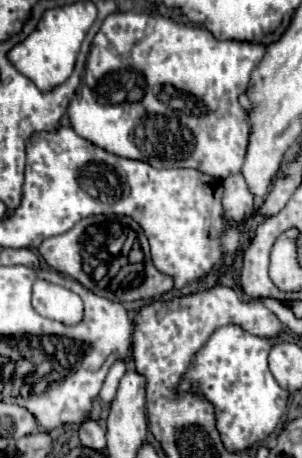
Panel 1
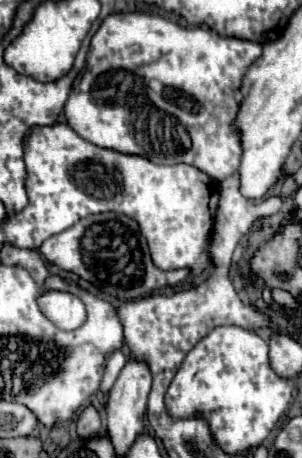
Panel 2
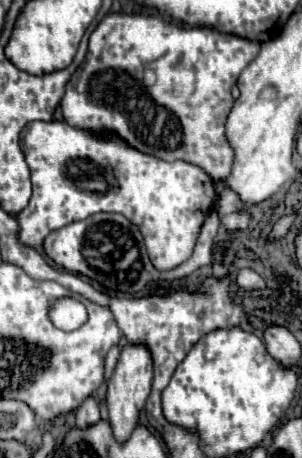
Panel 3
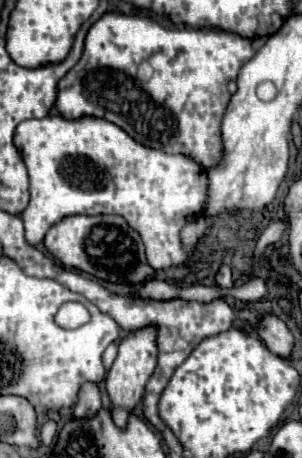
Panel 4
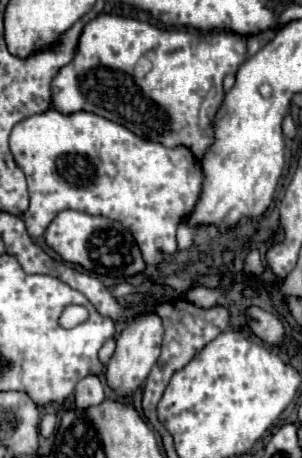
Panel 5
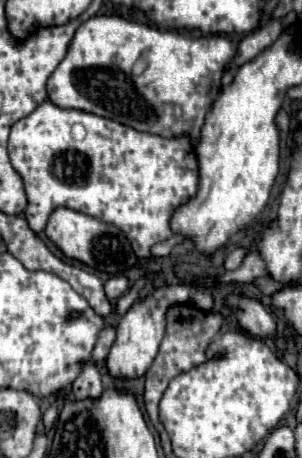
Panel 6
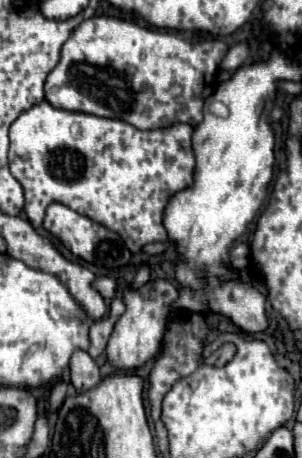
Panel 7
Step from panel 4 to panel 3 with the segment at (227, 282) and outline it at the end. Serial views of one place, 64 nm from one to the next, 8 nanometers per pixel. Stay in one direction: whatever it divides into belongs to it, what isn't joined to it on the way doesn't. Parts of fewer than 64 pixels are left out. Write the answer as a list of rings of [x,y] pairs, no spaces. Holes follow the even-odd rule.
[[[212,210],[208,214],[208,220],[204,222],[204,228],[200,230],[200,236],[198,236],[198,242],[196,242],[196,248],[194,248],[194,254],[190,256],[190,260],[186,260],[182,266],[172,268],[168,272],[158,272],[152,266],[140,230],[122,214],[94,214],[94,216],[88,216],[86,220],[76,220],[72,224],[66,224],[64,228],[58,228],[46,236],[44,250],[58,266],[66,268],[68,272],[84,274],[90,280],[104,286],[106,290],[120,290],[120,292],[128,292],[128,294],[138,294],[138,292],[144,292],[144,288],[150,290],[154,284],[158,284],[162,280],[184,278],[204,264],[212,265],[215,277],[229,276],[228,267],[222,264],[211,264],[210,261],[212,240],[218,232],[218,224],[220,224],[218,212]]]

